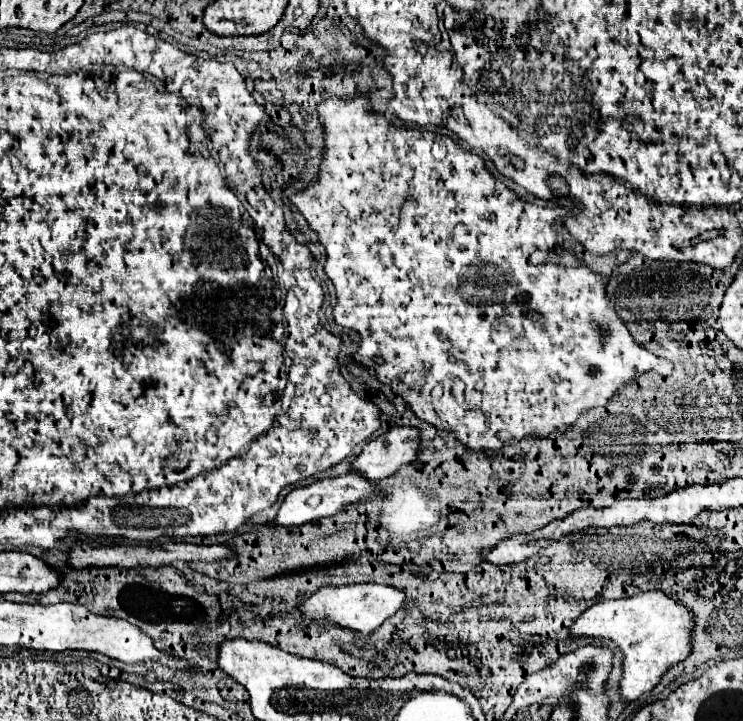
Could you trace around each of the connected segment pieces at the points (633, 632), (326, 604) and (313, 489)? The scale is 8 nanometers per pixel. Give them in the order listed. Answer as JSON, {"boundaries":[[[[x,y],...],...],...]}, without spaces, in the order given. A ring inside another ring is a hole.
{"boundaries":[[[[652,590],[630,598],[604,600],[594,604],[574,622],[572,636],[604,638],[620,646],[624,652],[620,694],[626,700],[636,700],[644,692],[650,692],[674,664],[684,662],[692,654],[692,630],[694,614],[684,606],[684,602],[678,602],[660,590]]],[[[346,584],[346,586],[322,586],[316,594],[312,594],[308,600],[298,604],[298,610],[304,616],[304,626],[308,628],[314,620],[322,622],[328,620],[330,624],[336,624],[340,628],[350,628],[358,636],[368,638],[384,620],[394,616],[404,602],[404,592],[386,586],[386,584]]],[[[360,474],[330,476],[330,478],[324,478],[324,480],[318,480],[318,482],[312,482],[308,486],[292,490],[284,498],[276,518],[272,522],[268,522],[266,526],[302,526],[306,522],[312,522],[314,518],[336,514],[342,506],[354,504],[358,500],[366,500],[370,496],[372,496],[372,482],[368,482],[366,478],[360,478]]]]}

